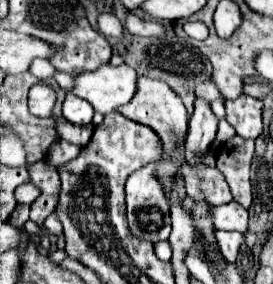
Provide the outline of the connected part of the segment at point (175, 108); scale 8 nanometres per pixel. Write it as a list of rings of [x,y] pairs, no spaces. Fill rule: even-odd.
[[[138,78],[138,90],[136,90],[136,98],[132,98],[132,102],[128,102],[128,106],[120,108],[120,114],[124,114],[126,118],[146,124],[150,126],[162,140],[164,144],[164,152],[166,158],[170,158],[176,150],[176,146],[180,142],[186,140],[186,132],[188,132],[188,112],[184,108],[184,104],[180,102],[180,98],[176,96],[176,92],[172,92],[172,88],[166,82],[154,80],[154,78]]]

